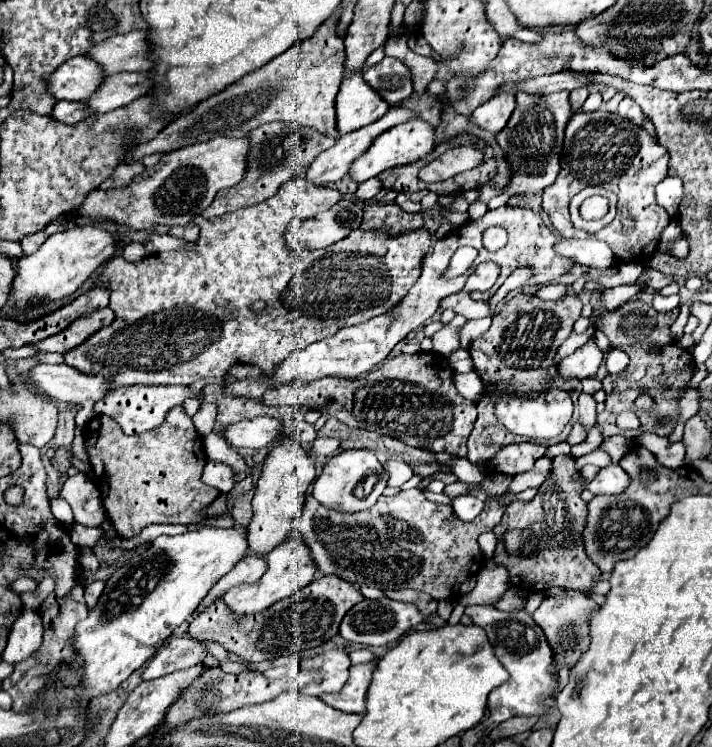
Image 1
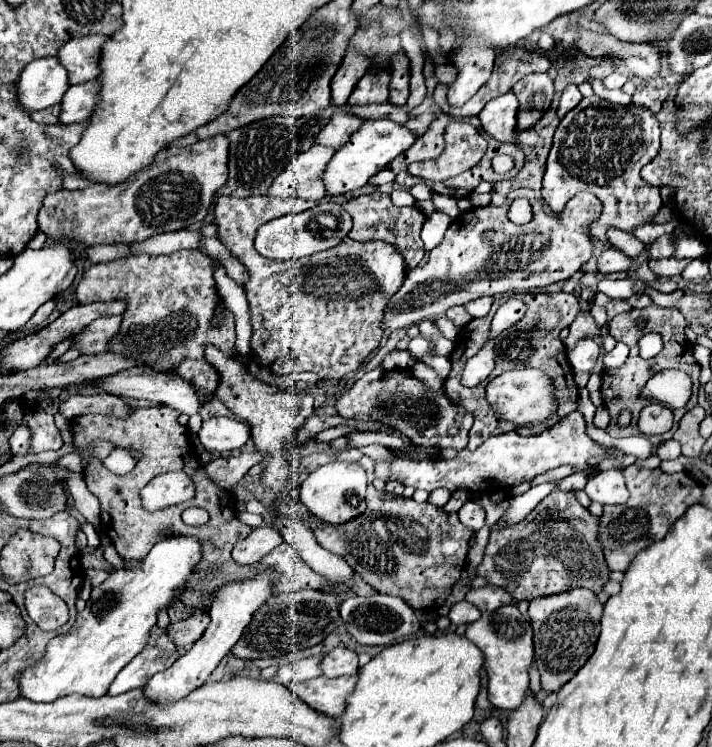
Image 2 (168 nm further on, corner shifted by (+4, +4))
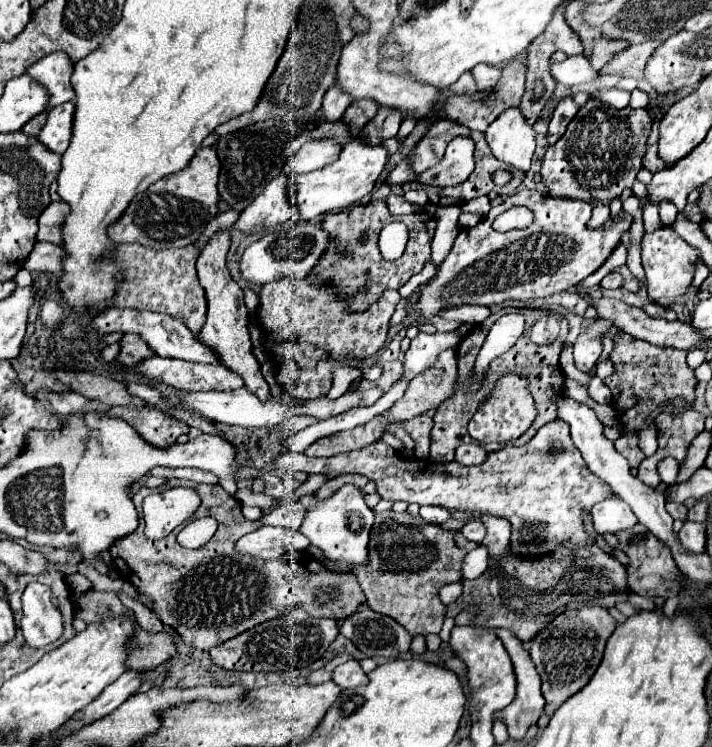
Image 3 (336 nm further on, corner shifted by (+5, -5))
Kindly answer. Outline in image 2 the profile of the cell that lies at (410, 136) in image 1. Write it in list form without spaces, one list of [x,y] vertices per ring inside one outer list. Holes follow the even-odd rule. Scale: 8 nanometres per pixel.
[[[367,120],[349,138],[349,142],[337,150],[337,154],[327,164],[327,170],[323,174],[327,194],[345,194],[345,192],[353,192],[353,190],[365,186],[373,174],[383,170],[393,158],[397,158],[407,148],[411,148],[415,140],[417,140],[417,136],[403,124],[397,124],[393,120]]]

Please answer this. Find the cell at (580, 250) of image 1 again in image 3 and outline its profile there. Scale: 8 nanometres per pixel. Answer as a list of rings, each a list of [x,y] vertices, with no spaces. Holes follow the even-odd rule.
[[[612,271],[612,273],[608,273],[602,281],[600,281],[600,287],[602,289],[618,289],[618,287],[622,287],[622,275],[620,273],[616,273],[616,271]]]

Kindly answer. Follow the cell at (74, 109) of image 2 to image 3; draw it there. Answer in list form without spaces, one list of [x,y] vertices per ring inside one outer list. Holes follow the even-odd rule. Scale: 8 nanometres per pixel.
[[[72,101],[54,107],[54,111],[48,113],[46,127],[42,127],[42,131],[36,137],[46,149],[50,149],[50,151],[54,151],[58,155],[62,155],[66,151],[68,143],[70,143],[72,111],[74,111]]]

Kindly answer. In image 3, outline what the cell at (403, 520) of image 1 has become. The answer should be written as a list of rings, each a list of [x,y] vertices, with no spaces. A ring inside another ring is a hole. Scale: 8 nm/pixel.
[[[384,511],[376,513],[376,523],[370,533],[370,563],[366,567],[358,567],[354,575],[360,581],[360,587],[366,595],[366,605],[386,617],[398,621],[412,637],[440,633],[442,621],[446,617],[446,605],[440,601],[438,591],[454,581],[460,581],[460,565],[466,557],[466,551],[454,543],[454,531],[446,531],[440,525],[422,523],[418,515],[410,513],[394,513]]]

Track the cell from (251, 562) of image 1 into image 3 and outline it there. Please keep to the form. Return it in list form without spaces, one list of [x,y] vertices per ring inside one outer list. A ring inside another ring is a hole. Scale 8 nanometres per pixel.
[[[260,527],[244,535],[236,547],[240,553],[258,557],[258,559],[276,559],[286,551],[290,543],[290,531],[282,527]]]

